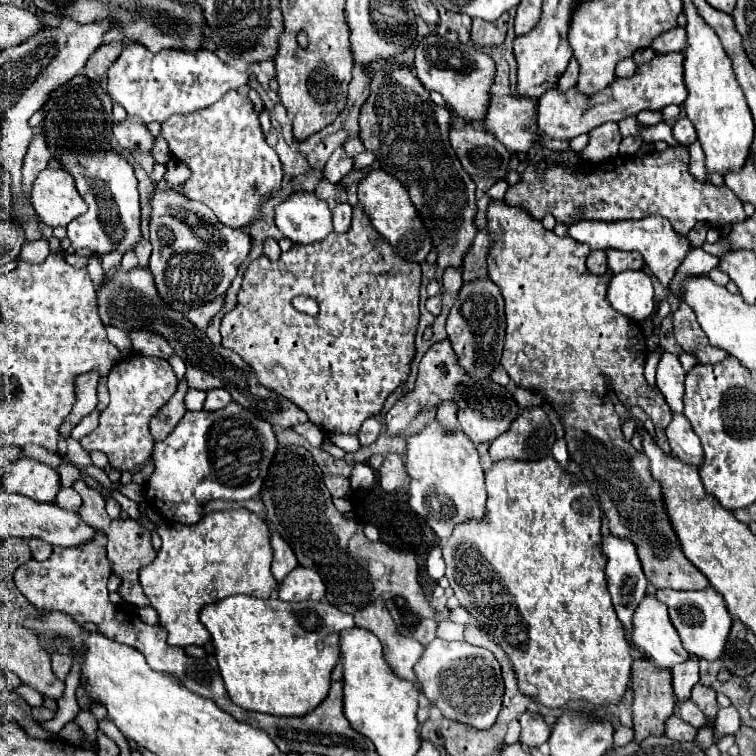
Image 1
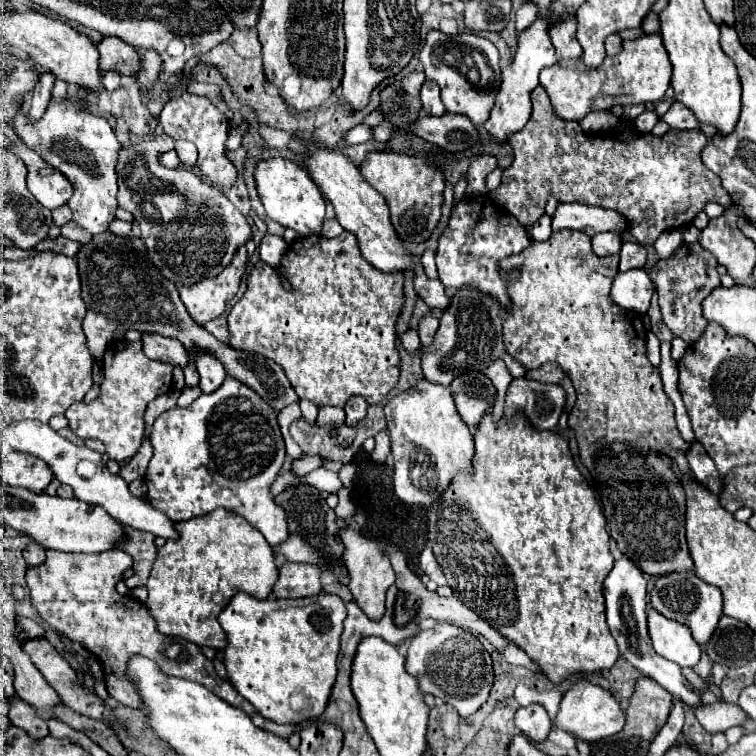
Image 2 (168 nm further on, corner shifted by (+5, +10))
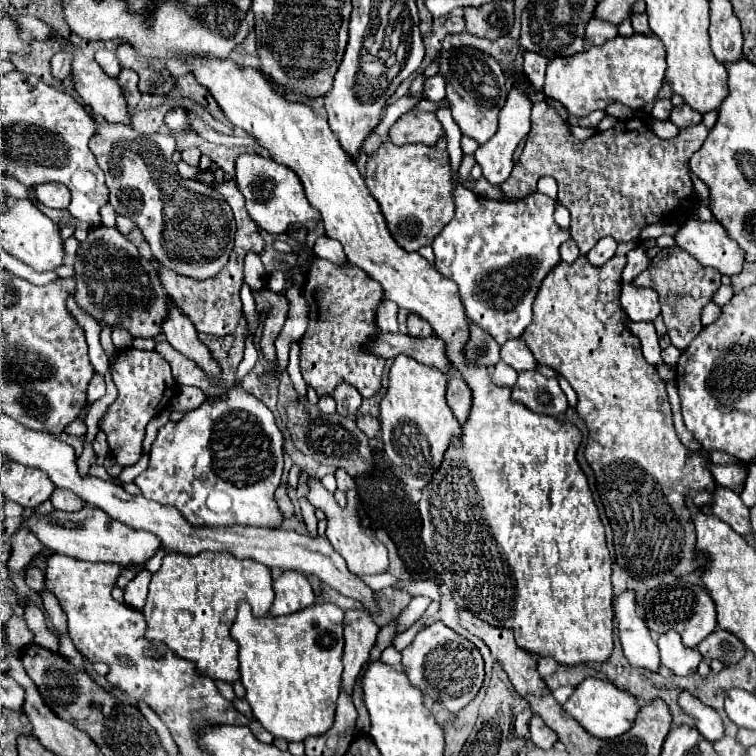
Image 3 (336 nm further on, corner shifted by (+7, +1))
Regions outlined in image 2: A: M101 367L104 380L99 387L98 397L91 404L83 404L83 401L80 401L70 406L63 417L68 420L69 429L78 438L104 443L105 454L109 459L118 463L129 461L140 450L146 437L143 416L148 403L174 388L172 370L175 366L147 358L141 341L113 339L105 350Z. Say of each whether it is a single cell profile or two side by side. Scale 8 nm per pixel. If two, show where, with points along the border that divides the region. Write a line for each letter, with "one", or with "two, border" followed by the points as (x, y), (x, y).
A: one

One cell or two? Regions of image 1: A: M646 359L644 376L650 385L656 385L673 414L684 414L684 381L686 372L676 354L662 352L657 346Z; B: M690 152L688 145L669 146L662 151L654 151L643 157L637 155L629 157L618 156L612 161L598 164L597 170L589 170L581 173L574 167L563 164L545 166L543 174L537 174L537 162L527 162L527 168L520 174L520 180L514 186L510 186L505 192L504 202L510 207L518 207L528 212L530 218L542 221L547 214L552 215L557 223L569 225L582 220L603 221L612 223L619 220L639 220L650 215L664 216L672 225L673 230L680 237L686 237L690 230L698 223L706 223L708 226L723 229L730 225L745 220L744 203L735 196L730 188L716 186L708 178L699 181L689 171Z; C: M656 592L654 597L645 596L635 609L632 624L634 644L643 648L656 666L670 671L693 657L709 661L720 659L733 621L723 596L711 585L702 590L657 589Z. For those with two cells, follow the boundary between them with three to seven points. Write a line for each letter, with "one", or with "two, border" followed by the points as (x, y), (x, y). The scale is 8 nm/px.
A: two, border (662, 352), (657, 361), (655, 371), (656, 384)
B: one
C: two, border (654, 597), (666, 606), (670, 623), (680, 638), (682, 646), (693, 656)

